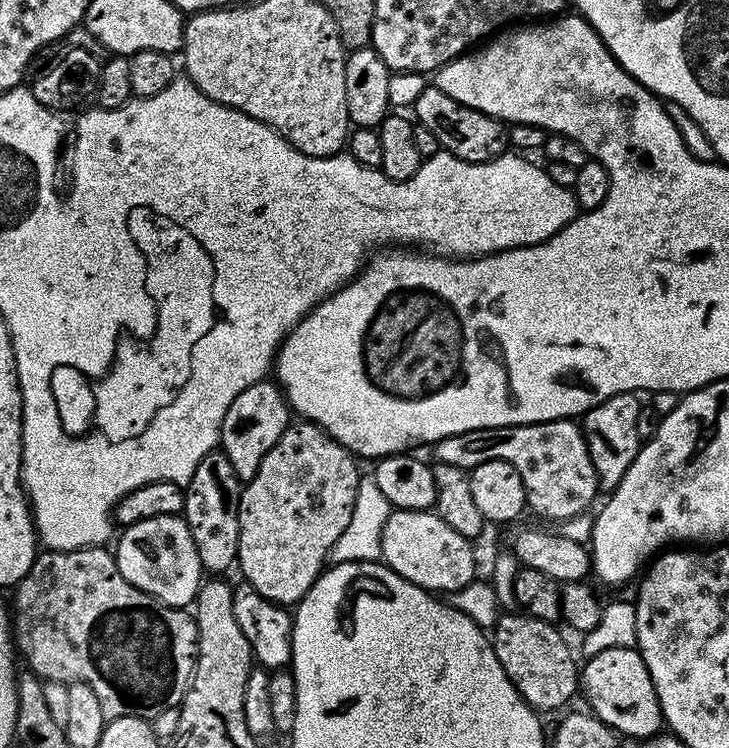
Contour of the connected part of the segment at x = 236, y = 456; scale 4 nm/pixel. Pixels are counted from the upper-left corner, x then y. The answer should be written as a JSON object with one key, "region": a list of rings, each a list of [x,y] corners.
{"region":[[[265,378],[246,386],[246,390],[230,402],[230,410],[226,410],[226,418],[222,418],[218,448],[226,454],[226,458],[230,458],[230,466],[234,466],[234,474],[240,481],[250,481],[254,474],[258,474],[262,458],[270,454],[270,446],[282,438],[289,423],[288,399],[275,379]]]}

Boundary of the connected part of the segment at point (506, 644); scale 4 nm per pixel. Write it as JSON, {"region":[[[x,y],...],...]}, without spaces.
{"region":[[[519,611],[506,616],[500,614],[496,624],[490,629],[492,649],[502,662],[502,670],[506,670],[506,678],[514,682],[518,694],[537,714],[556,712],[563,704],[572,700],[580,688],[581,669],[578,660],[572,657],[564,636],[556,624],[546,622],[537,616],[521,614]]]}

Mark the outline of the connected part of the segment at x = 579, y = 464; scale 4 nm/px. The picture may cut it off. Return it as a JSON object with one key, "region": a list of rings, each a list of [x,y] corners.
{"region":[[[575,419],[466,430],[462,434],[450,434],[437,440],[434,451],[439,463],[465,470],[477,468],[482,462],[491,460],[510,462],[522,478],[527,507],[548,520],[563,522],[587,513],[598,493],[596,471],[594,462],[590,462],[584,429]]]}

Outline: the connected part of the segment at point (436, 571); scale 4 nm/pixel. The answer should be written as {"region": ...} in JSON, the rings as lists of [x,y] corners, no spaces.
{"region":[[[395,509],[383,527],[380,553],[383,563],[420,588],[447,594],[467,586],[476,578],[473,543],[431,511]]]}

